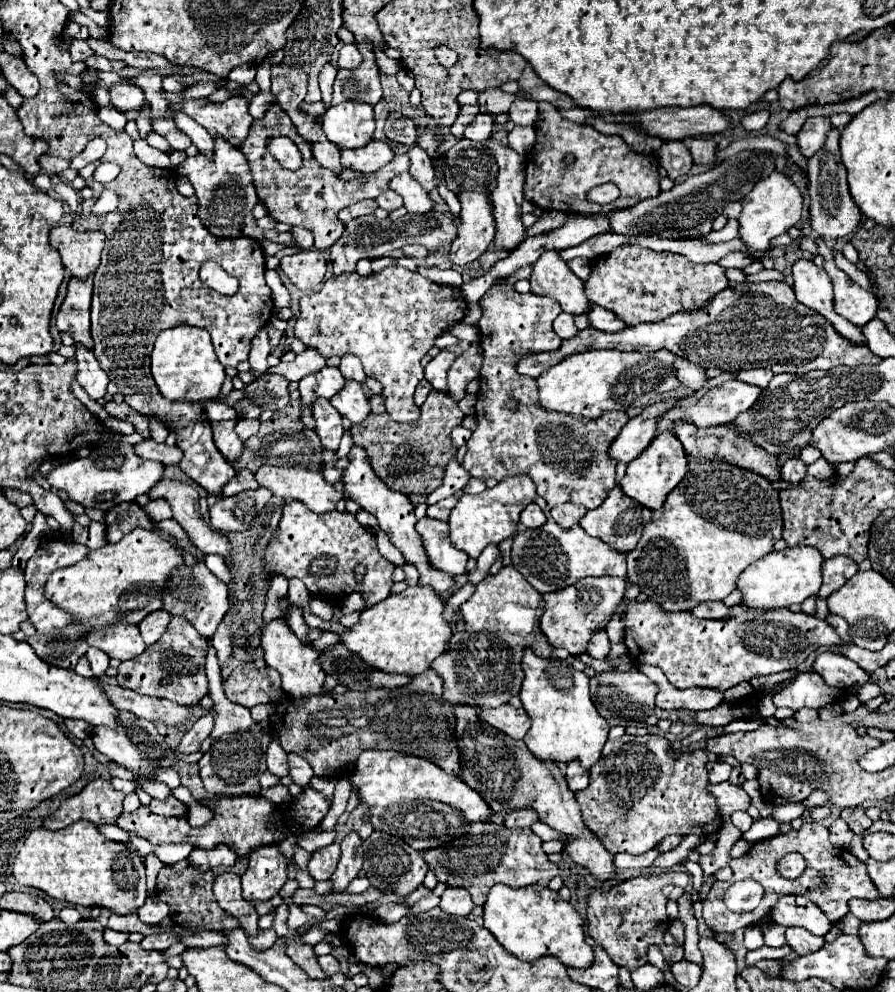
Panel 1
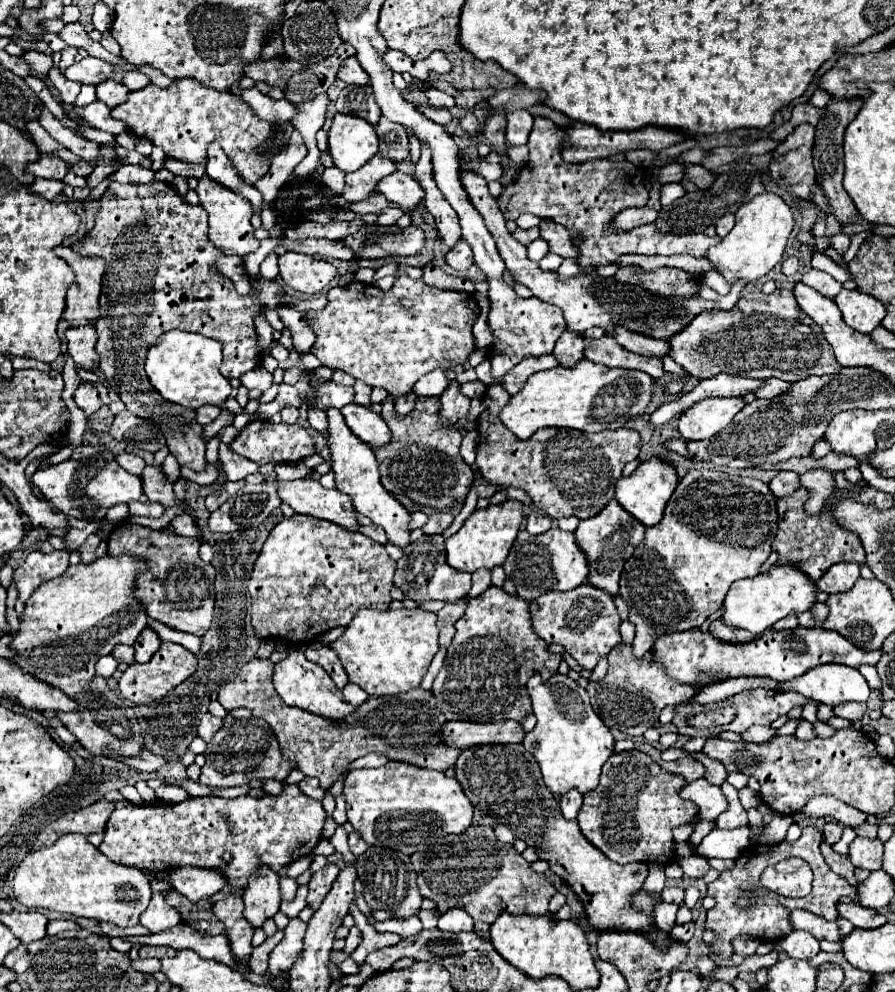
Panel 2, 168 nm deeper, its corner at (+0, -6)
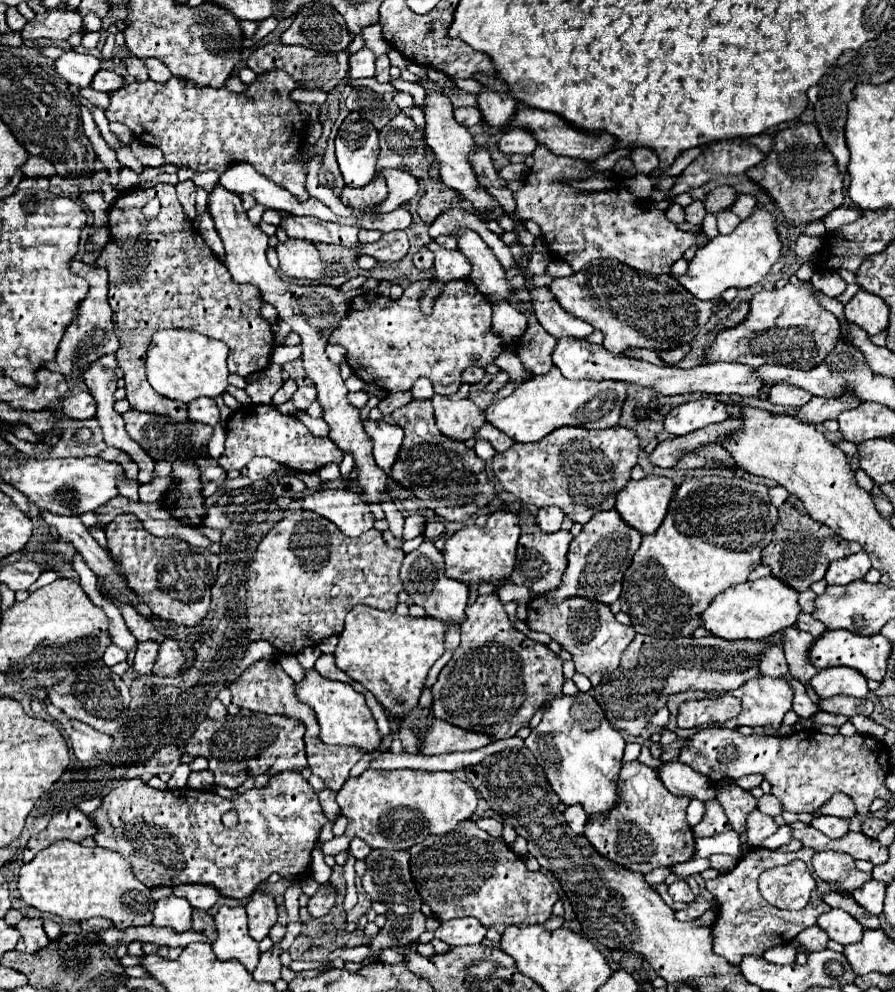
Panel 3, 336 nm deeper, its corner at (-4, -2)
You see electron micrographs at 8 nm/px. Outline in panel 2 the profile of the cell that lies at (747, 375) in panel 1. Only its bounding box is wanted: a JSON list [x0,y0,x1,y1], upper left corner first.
[755,377,791,399]

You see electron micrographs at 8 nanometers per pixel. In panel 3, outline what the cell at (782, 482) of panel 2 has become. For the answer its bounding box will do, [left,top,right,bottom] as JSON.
[769,485,789,507]

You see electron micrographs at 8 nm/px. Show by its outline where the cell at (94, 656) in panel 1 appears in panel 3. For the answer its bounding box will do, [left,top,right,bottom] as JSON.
[103,645,127,667]

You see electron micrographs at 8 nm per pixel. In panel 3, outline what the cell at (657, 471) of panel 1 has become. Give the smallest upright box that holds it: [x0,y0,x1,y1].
[615,475,675,535]

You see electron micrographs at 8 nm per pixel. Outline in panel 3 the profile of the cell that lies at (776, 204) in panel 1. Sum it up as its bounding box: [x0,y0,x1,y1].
[679,207,783,299]

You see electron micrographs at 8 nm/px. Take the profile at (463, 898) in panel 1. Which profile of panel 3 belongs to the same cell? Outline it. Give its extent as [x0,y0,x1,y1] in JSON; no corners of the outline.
[435,917,487,947]

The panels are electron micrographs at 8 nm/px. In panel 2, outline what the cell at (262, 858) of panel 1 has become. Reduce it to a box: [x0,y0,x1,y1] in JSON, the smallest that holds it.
[243,867,279,929]

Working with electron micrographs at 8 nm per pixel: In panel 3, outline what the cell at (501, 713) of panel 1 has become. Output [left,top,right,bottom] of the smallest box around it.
[425,719,493,755]

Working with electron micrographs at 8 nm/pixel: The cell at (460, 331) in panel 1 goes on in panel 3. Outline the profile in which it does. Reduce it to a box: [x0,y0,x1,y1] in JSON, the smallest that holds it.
[489,299,527,343]

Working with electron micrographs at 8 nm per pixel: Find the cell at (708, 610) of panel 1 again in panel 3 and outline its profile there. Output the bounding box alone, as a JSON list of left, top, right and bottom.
[759,643,787,677]

